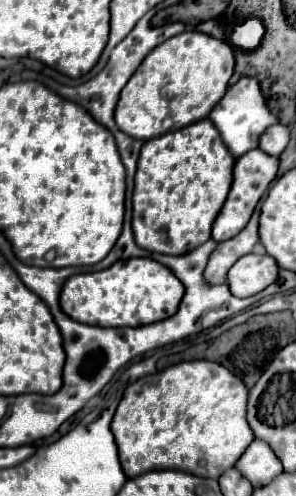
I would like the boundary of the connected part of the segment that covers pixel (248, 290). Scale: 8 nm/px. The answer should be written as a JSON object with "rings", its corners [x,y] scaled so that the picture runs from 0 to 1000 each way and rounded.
{"rings":[[[834,512],[780,536],[774,544],[780,560],[767,573],[787,597],[834,601],[922,573],[936,565],[936,548],[943,548],[936,528],[916,516]]]}

